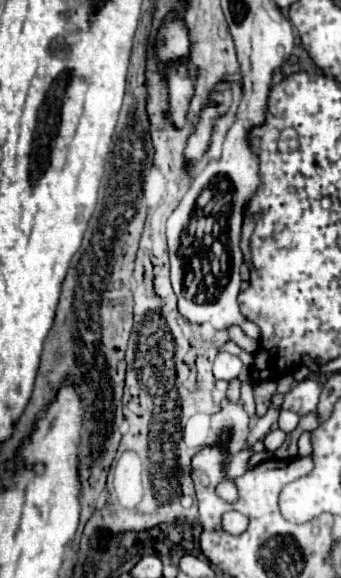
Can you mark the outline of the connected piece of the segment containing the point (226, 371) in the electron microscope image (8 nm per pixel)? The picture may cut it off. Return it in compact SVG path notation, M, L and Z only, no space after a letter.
M220 352L214 360L214 378L216 380L232 380L240 374L240 368L242 368L242 362L238 356Z

